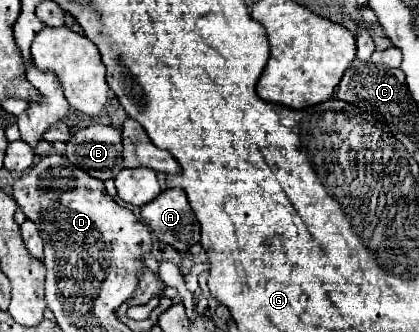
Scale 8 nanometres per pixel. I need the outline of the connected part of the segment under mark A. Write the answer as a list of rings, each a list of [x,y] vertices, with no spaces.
[[[169,188],[153,202],[141,206],[141,216],[153,234],[177,252],[187,252],[199,242],[201,226],[181,188]]]

